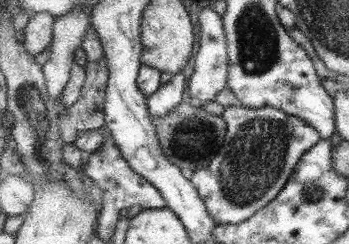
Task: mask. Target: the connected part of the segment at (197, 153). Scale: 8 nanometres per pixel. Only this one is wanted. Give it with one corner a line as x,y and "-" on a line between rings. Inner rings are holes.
186,101
166,117
155,117
154,124
168,159
188,172
208,167
226,141
227,121
224,117
211,114
203,108
191,106

